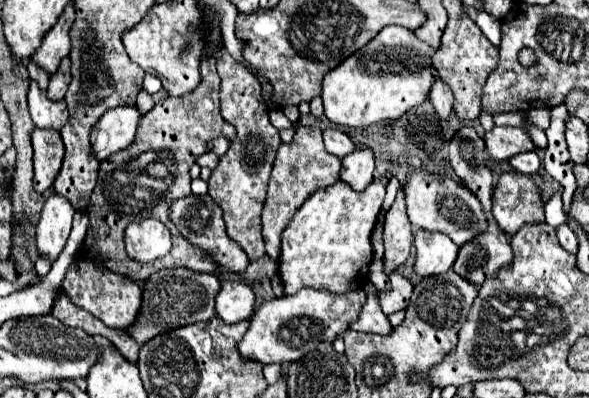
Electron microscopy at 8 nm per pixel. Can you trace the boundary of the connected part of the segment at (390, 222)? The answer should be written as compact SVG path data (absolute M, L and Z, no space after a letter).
M398 193L384 221L384 273L394 273L400 265L404 265L412 245L412 223L404 209L404 195Z

